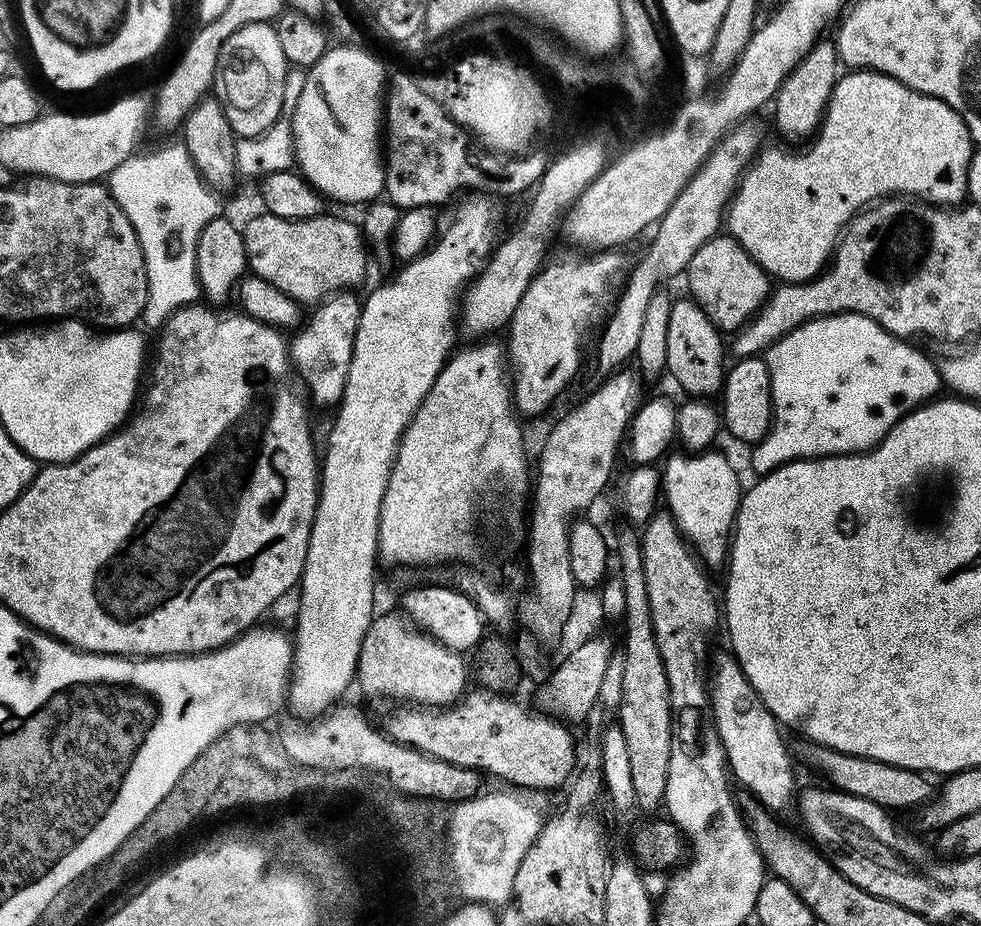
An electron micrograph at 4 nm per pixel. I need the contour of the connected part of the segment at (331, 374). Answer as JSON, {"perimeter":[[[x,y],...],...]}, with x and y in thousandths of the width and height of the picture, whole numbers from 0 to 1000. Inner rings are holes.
{"perimeter":[[[348,313],[323,327],[314,346],[314,354],[308,355],[302,368],[299,366],[296,371],[296,388],[309,418],[313,427],[326,436],[343,438],[351,431],[355,397],[359,394],[359,369],[363,365],[369,332],[368,321],[363,317],[359,313]]]}

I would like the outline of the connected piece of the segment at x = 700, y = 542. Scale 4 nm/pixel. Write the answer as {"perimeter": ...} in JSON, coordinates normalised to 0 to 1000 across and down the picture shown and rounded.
{"perimeter":[[[719,486],[697,492],[685,492],[676,498],[675,504],[675,536],[681,539],[680,552],[685,554],[685,560],[693,570],[697,582],[705,590],[705,595],[714,602],[714,608],[723,614],[739,612],[744,595],[744,580],[750,565],[750,552],[754,550],[754,514],[750,505],[731,486]]]}

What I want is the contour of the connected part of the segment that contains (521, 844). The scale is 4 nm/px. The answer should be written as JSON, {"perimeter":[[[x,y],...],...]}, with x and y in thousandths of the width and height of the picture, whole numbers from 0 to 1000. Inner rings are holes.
{"perimeter":[[[518,853],[522,855],[497,855],[492,859],[492,856],[487,857],[478,864],[468,865],[464,867],[460,873],[462,873],[459,877],[459,881],[457,883],[457,890],[455,888],[455,901],[457,904],[457,908],[459,907],[459,932],[464,941],[464,943],[468,946],[476,947],[476,949],[480,949],[482,961],[485,962],[485,971],[488,973],[497,975],[498,977],[505,979],[513,979],[517,977],[519,972],[522,971],[523,965],[523,957],[525,945],[528,944],[528,936],[532,933],[533,927],[536,924],[536,920],[538,920],[540,914],[543,913],[544,908],[547,907],[547,903],[554,894],[554,884],[552,880],[550,881],[549,875],[540,866],[538,866],[529,854],[526,853]]]}

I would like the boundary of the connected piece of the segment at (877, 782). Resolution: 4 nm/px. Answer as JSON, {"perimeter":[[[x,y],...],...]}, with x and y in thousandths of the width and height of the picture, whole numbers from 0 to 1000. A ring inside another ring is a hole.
{"perimeter":[[[832,806],[828,812],[828,821],[842,834],[846,840],[845,846],[860,855],[877,859],[887,866],[895,867],[904,875],[922,873],[924,870],[941,869],[950,863],[952,847],[941,834],[933,834],[927,829],[916,829],[903,822],[893,821],[891,817],[876,816],[871,813],[856,811],[852,807]]]}

